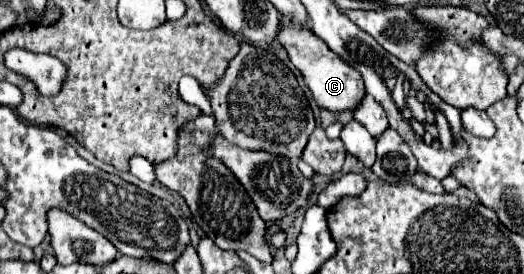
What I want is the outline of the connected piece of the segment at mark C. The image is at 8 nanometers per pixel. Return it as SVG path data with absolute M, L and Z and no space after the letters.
M283 18L277 40L285 46L293 66L299 68L307 88L313 92L315 102L323 110L339 114L339 112L355 112L355 108L361 106L361 100L367 96L361 74L355 68L351 68L349 64L345 64L345 60L341 60L335 52L331 52L327 48L327 44L321 42L321 38L317 38L313 32L309 32L309 28L301 28L301 26L289 22L287 18Z

